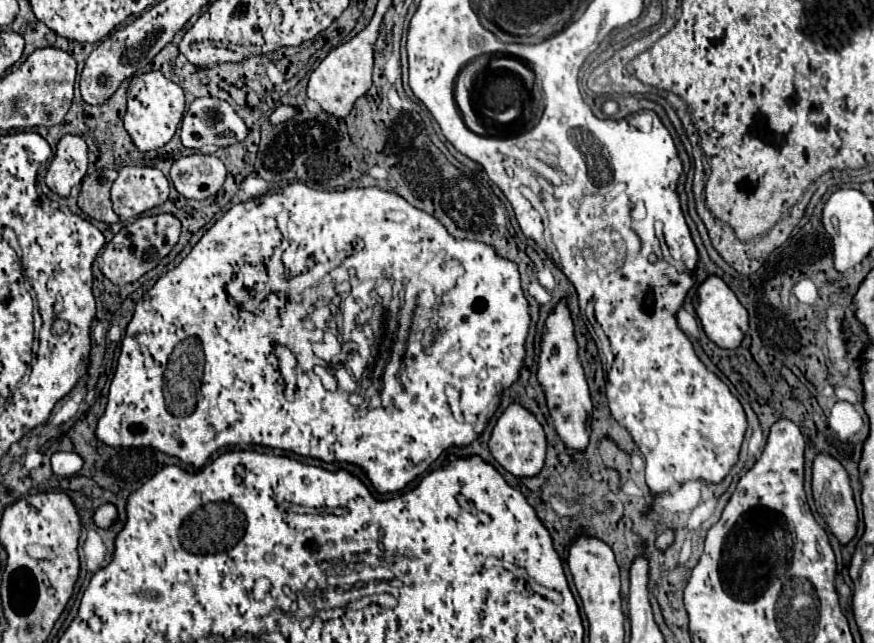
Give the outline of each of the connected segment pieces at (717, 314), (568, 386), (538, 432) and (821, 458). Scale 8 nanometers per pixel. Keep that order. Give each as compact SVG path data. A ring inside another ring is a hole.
M710 276L704 284L698 286L696 292L696 314L700 318L700 324L706 332L706 336L720 348L738 348L742 338L748 332L748 312L736 298L736 294L716 276Z
M562 300L546 320L546 334L542 338L542 354L540 354L540 366L538 366L538 382L546 392L548 410L560 440L572 450L586 452L588 440L590 440L588 418L592 416L592 400L590 400L590 390L584 378L582 364L578 360L578 346L572 332L574 332L574 324L570 320L566 302Z
M512 404L498 418L498 422L494 426L494 432L492 432L492 438L488 442L488 448L490 448L492 456L496 458L496 462L506 472L510 472L516 478L532 478L544 466L546 436L544 436L544 430L542 430L540 422L526 408L522 408L520 404Z
M828 454L816 456L814 466L812 466L812 494L814 494L816 510L828 524L830 532L838 538L840 544L848 544L856 536L856 530L858 530L858 512L856 512L848 474L836 458L832 458Z

